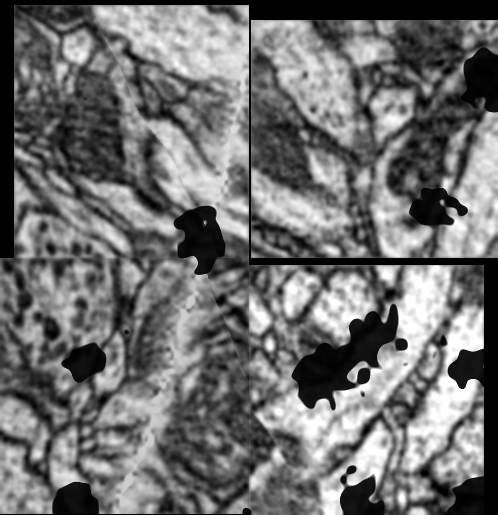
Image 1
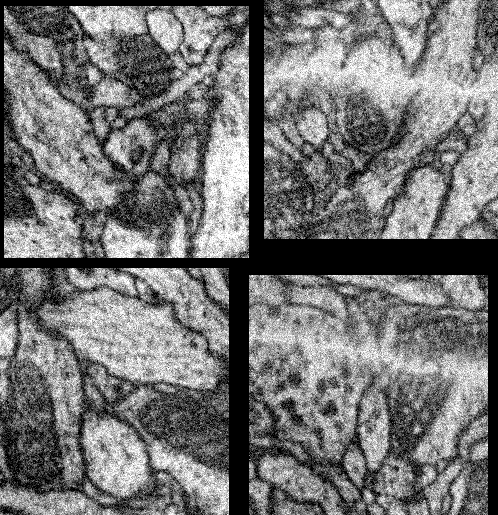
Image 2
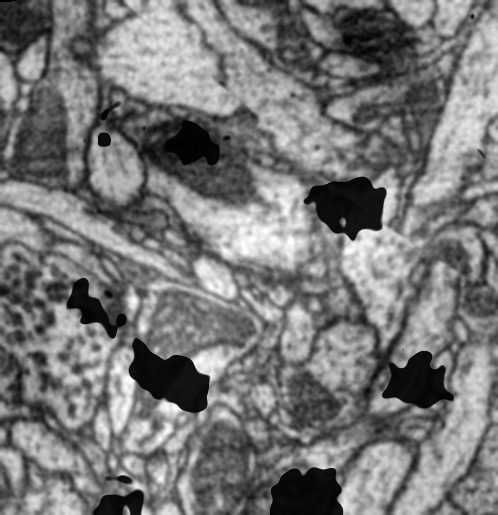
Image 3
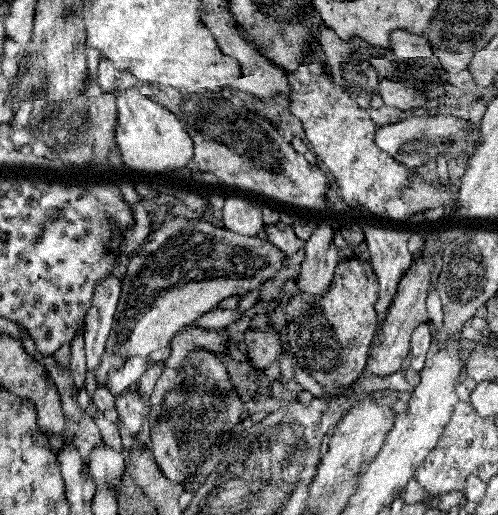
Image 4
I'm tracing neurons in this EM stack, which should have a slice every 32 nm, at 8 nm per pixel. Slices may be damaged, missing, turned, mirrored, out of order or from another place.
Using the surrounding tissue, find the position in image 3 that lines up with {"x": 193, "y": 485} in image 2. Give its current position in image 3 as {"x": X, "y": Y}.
{"x": 190, "y": 215}

